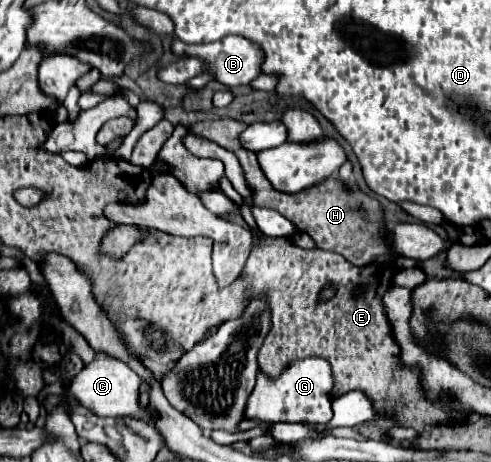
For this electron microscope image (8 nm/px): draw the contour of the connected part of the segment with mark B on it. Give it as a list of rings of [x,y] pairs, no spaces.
[[[230,35],[218,43],[206,43],[206,45],[188,45],[188,43],[182,43],[178,39],[174,39],[172,43],[172,49],[176,55],[190,55],[190,57],[198,57],[205,63],[207,70],[202,74],[188,81],[188,87],[192,91],[200,91],[211,80],[216,80],[228,88],[232,88],[238,85],[246,85],[250,81],[254,81],[260,73],[262,73],[262,59],[266,57],[262,53],[262,47],[258,47],[258,43],[242,37],[242,35]]]

